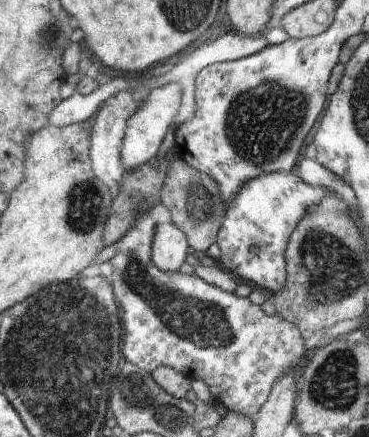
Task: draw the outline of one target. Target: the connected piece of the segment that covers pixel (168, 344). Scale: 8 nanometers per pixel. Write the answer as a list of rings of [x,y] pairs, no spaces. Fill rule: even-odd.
[[[140,199],[136,213],[138,216],[132,227],[118,243],[118,253],[110,260],[114,266],[110,282],[121,310],[123,359],[148,373],[157,367],[169,367],[187,378],[203,380],[217,404],[255,420],[273,387],[309,356],[303,347],[305,340],[300,330],[277,314],[265,315],[261,307],[252,304],[247,297],[238,298],[234,293],[221,290],[195,274],[159,270],[152,261],[152,242],[155,227],[171,222],[170,212],[162,202],[147,209]]]

